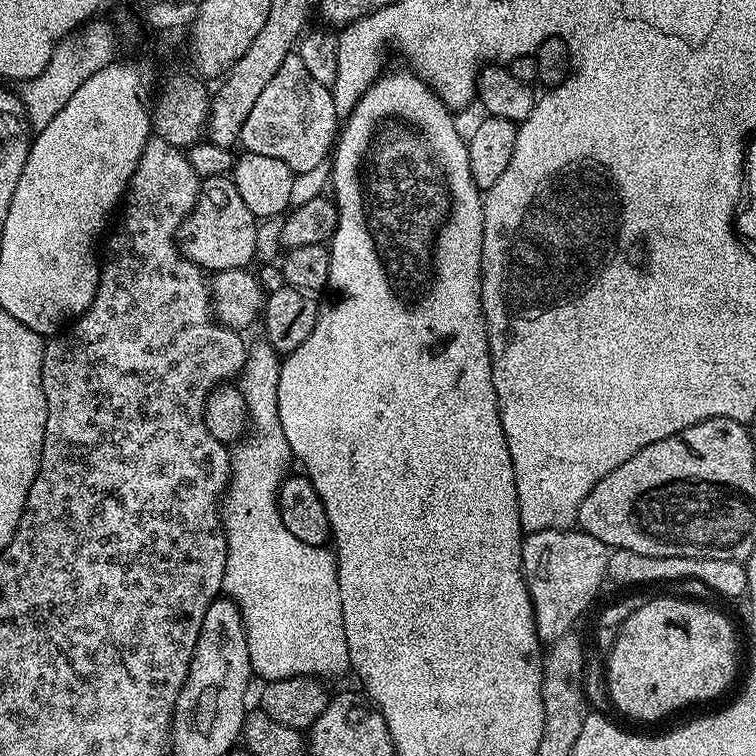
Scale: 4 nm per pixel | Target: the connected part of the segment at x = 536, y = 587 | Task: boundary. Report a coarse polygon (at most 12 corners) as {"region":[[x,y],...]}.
{"region":[[579,530],[525,535],[536,632],[573,631],[608,580],[609,551]]}

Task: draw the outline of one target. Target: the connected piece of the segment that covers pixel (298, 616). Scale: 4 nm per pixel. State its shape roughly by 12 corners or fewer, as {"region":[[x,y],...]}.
{"region":[[249,347],[223,591],[261,681],[349,671],[336,553],[282,526],[282,360]]}

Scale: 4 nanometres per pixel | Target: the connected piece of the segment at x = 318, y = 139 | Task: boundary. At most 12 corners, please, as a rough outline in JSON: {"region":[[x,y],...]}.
{"region":[[299,54],[278,66],[242,126],[245,152],[292,172],[329,159],[330,89]]}

